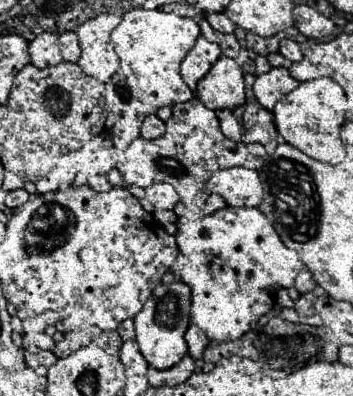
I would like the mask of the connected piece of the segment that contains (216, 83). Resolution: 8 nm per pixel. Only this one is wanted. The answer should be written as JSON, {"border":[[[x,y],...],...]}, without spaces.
{"border":[[[220,56],[212,70],[198,82],[196,92],[210,110],[244,104],[246,86],[240,64],[228,56]]]}

